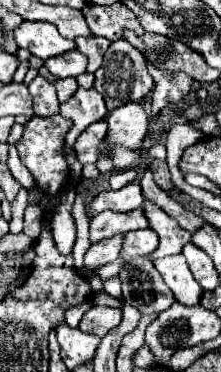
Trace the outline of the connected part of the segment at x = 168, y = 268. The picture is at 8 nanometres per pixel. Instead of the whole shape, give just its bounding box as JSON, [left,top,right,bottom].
[154,253,202,305]

